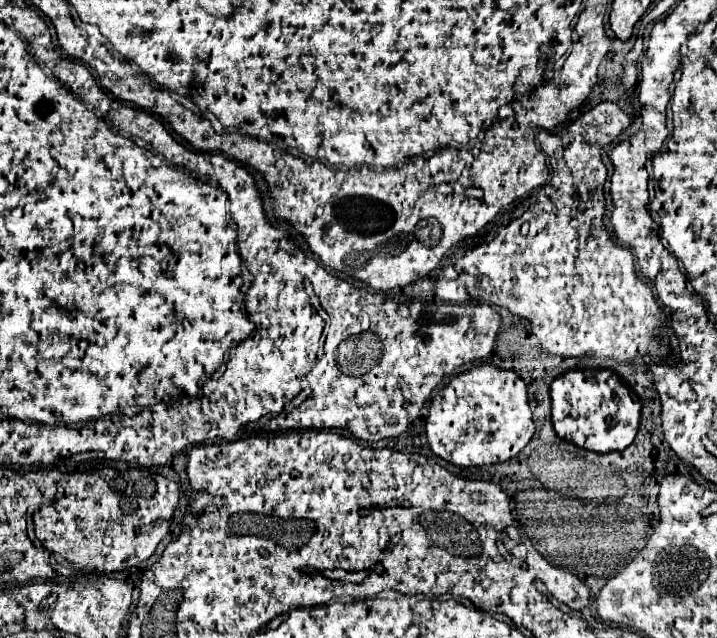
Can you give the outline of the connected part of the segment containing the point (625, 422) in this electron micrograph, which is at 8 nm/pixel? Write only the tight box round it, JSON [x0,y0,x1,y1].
[550,370,640,452]

